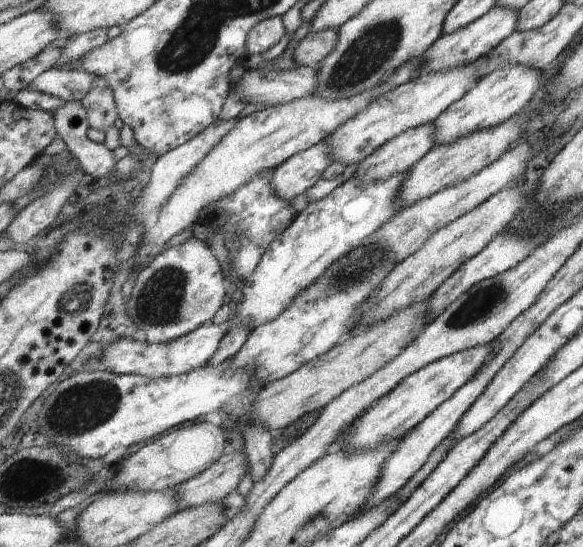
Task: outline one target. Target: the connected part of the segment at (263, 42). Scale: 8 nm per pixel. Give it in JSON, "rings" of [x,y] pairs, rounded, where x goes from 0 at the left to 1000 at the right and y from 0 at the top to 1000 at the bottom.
{"rings":[[[482,29],[449,37],[431,53],[424,68],[424,93],[431,97],[456,97],[470,82],[484,75],[491,64],[491,49]]]}

